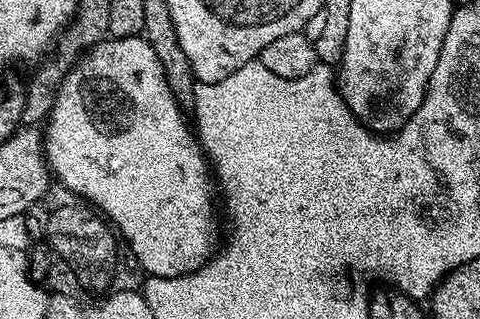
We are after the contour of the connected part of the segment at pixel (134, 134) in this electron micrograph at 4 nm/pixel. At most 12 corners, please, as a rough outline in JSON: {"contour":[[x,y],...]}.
{"contour":[[152,44],[64,76],[51,175],[143,271],[197,274],[216,182]]}

